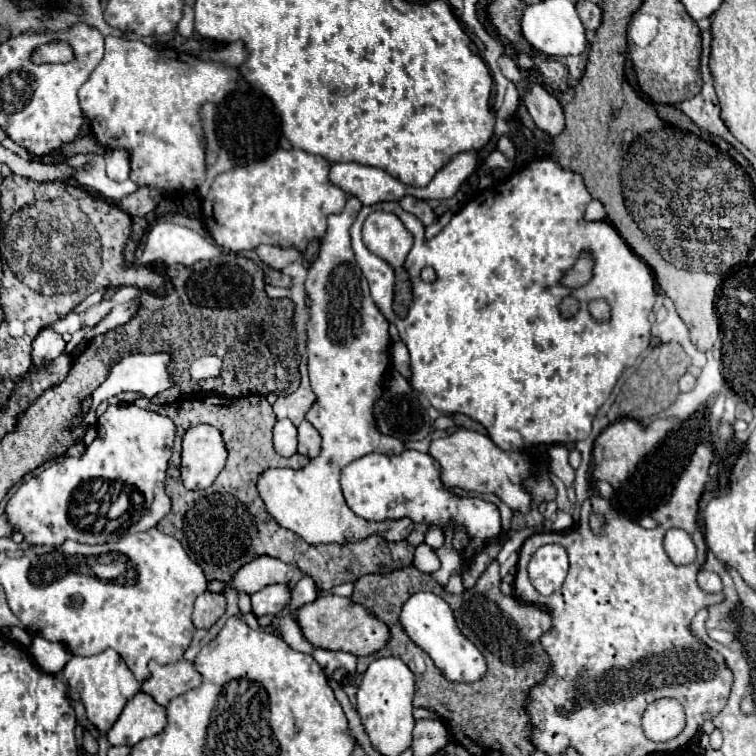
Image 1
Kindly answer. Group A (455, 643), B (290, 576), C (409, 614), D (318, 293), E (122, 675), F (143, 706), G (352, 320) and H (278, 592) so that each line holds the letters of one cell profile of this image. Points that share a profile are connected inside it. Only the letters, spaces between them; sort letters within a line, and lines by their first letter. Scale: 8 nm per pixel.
A C
B
D G
E
F
H

